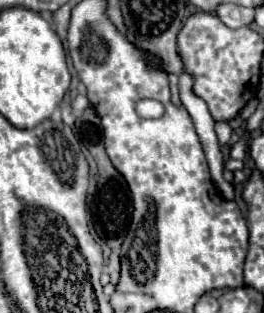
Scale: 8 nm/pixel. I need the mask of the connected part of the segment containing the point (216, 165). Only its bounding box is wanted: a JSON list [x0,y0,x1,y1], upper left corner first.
[179,71,233,199]

